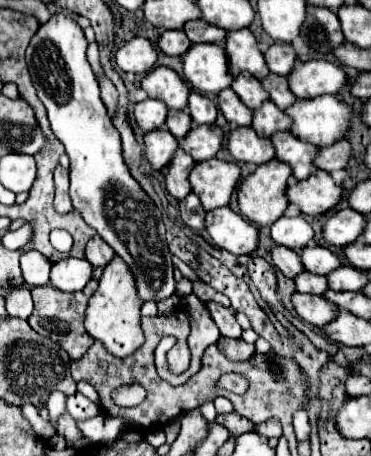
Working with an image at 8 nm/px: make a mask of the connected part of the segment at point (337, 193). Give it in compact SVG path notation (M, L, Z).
M319 169L309 179L291 183L287 197L291 203L299 205L305 215L325 215L343 199L343 185L333 183L331 175Z

